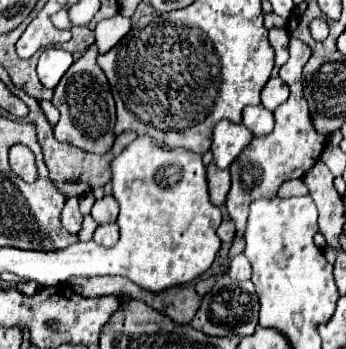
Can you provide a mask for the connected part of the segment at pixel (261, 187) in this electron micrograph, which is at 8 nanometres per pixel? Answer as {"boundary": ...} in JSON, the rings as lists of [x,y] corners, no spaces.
{"boundary":[[[299,39],[289,41],[289,61],[281,67],[279,77],[289,85],[291,95],[289,99],[279,105],[273,115],[275,115],[275,129],[265,135],[265,137],[255,137],[243,151],[241,155],[229,165],[231,171],[231,191],[225,199],[225,207],[229,211],[229,217],[237,225],[237,237],[243,237],[243,229],[247,223],[247,213],[249,213],[249,203],[259,199],[259,197],[275,197],[277,189],[283,181],[289,179],[301,179],[317,161],[321,151],[327,145],[327,135],[321,135],[311,121],[309,105],[303,97],[303,85],[301,85],[301,69],[311,57],[311,49],[307,43]]]}

